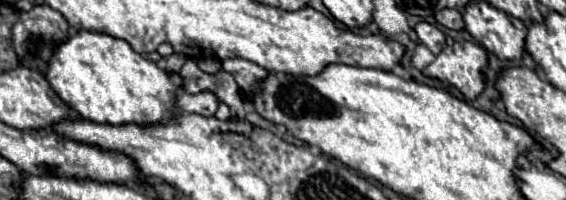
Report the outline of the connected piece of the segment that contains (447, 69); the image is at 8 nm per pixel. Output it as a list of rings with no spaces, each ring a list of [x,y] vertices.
[[[462,40],[454,46],[446,46],[422,72],[428,78],[452,84],[464,94],[466,100],[476,100],[484,90],[486,66],[488,52],[474,42]]]

